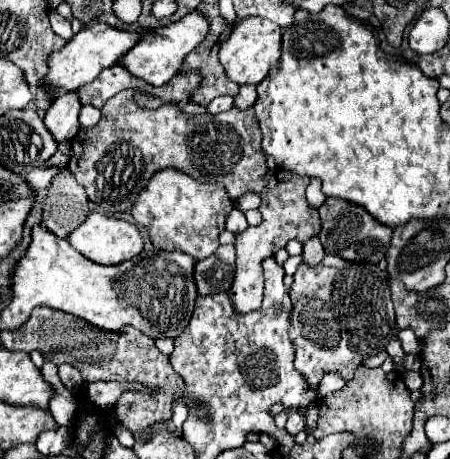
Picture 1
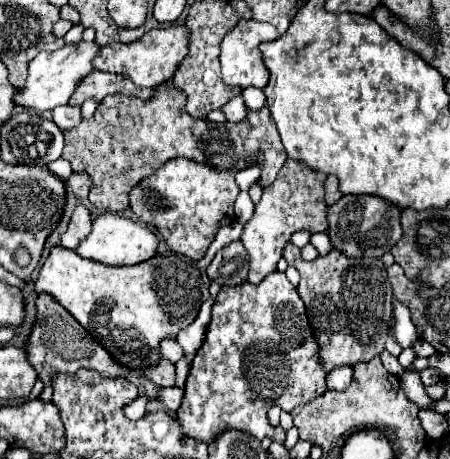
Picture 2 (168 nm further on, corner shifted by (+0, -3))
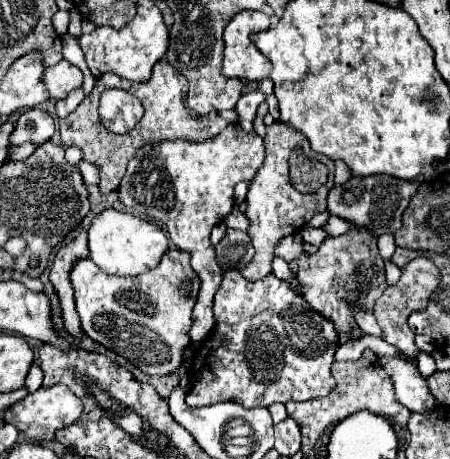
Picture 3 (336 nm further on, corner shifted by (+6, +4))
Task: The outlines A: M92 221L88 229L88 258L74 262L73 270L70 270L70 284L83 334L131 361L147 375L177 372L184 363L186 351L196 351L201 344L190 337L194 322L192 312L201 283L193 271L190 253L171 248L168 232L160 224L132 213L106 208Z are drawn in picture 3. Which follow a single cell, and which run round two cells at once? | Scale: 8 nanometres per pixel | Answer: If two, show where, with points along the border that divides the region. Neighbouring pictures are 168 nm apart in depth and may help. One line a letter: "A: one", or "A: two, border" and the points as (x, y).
A: two, border (170, 247), (162, 255), (156, 267), (134, 276), (110, 274), (88, 258)

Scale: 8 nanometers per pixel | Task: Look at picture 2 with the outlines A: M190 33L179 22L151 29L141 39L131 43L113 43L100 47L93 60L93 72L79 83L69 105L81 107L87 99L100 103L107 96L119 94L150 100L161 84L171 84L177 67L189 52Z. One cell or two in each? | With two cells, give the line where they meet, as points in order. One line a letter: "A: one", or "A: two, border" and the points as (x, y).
A: two, border (94, 69), (119, 73), (137, 85), (153, 87), (155, 89)

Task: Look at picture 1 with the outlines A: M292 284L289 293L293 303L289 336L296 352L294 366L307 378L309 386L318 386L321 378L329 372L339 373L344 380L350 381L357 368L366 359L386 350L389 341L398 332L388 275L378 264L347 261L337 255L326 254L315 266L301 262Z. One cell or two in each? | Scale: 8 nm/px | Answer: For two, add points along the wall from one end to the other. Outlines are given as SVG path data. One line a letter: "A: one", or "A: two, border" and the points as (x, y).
A: one

